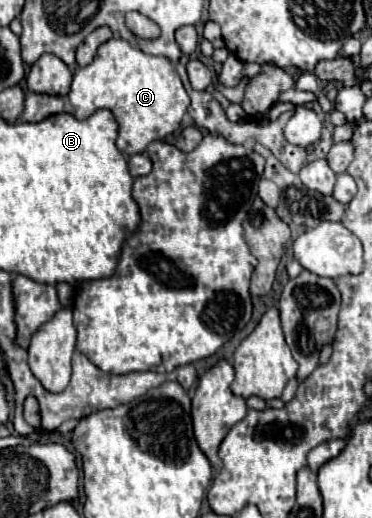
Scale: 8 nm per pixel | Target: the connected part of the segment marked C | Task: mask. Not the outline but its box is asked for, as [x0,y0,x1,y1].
[67,38,189,156]

